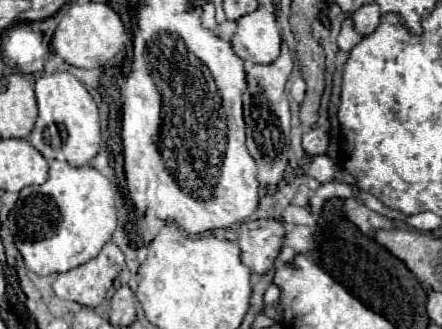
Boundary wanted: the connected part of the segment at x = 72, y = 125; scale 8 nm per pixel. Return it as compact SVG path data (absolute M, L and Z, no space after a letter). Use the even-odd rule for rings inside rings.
M56 71L52 75L42 75L36 79L36 99L38 103L52 103L52 117L58 125L64 141L62 153L66 161L74 167L86 165L100 149L100 121L98 121L98 107L88 91L90 87L82 85L72 73Z

